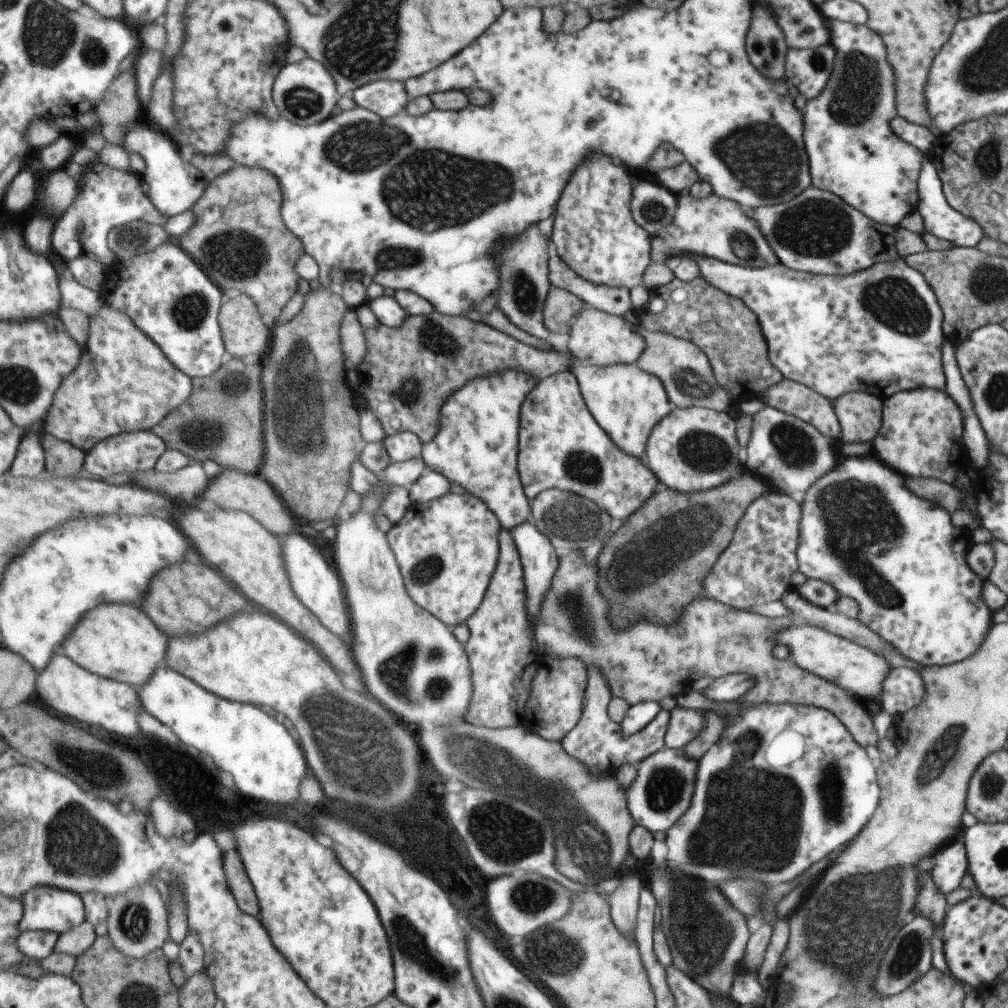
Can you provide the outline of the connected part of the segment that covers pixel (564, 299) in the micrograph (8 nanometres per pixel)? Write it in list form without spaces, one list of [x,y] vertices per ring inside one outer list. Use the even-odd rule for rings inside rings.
[[[555,286],[546,295],[542,321],[548,332],[569,334],[574,316],[585,308],[585,303],[574,293]]]

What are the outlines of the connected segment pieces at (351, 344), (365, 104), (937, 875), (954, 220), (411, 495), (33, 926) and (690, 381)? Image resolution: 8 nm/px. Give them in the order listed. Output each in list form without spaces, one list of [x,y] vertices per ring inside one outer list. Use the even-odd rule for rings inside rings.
[[[353,309],[347,311],[341,324],[342,349],[347,355],[346,363],[348,368],[355,371],[366,349],[362,330],[362,326],[357,322],[355,311]]]
[[[383,79],[355,88],[352,96],[357,107],[370,109],[373,117],[383,119],[403,112],[409,99],[402,83]]]
[[[961,837],[934,852],[929,862],[930,877],[939,892],[946,896],[948,892],[959,888],[966,866],[966,852]]]
[[[926,158],[921,174],[918,175],[918,206],[917,212],[922,218],[922,224],[925,232],[932,234],[935,238],[945,239],[954,244],[955,248],[971,247],[976,248],[976,244],[983,240],[986,232],[974,220],[968,219],[962,213],[957,212],[950,207],[945,193],[942,191],[942,181],[939,180],[937,169],[931,164],[929,158]]]
[[[426,468],[417,482],[407,488],[409,502],[411,505],[422,505],[438,499],[450,491],[450,483],[443,475]]]
[[[35,887],[24,894],[22,930],[46,930],[59,934],[86,921],[83,897],[57,887]]]
[[[638,323],[635,328],[645,340],[642,354],[635,363],[643,372],[662,381],[666,395],[670,397],[675,408],[705,407],[728,412],[734,407],[730,394],[717,383],[709,358],[698,345],[669,333],[648,331],[641,323]]]

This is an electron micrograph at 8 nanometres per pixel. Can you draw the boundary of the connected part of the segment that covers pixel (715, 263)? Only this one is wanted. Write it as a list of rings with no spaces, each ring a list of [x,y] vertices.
[[[684,253],[672,255],[670,263],[685,257],[689,257],[697,263],[700,276],[704,278],[705,282],[732,297],[738,297],[748,309],[755,313],[755,316],[758,317],[758,324],[761,326],[762,335],[765,337],[766,348],[769,350],[769,361],[778,369],[782,378],[788,378],[800,385],[808,386],[810,389],[817,391],[821,396],[828,398],[830,402],[833,398],[837,399],[839,395],[843,395],[843,392],[851,392],[851,390],[871,392],[873,396],[879,396],[879,400],[901,391],[914,391],[915,389],[944,390],[945,378],[943,378],[943,370],[941,370],[941,362],[939,362],[941,342],[943,342],[944,335],[941,334],[942,310],[939,310],[937,298],[934,296],[930,285],[927,284],[927,280],[915,268],[907,265],[905,259],[898,256],[894,261],[875,263],[866,269],[841,276],[818,275],[805,271],[796,271],[779,262],[773,266],[759,268],[742,267],[707,257],[691,257],[689,254],[685,255]]]

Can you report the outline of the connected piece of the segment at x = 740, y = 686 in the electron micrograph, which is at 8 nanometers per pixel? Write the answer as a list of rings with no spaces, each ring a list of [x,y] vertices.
[[[731,673],[714,679],[713,683],[701,694],[717,702],[735,701],[753,685],[754,680],[748,674]]]

